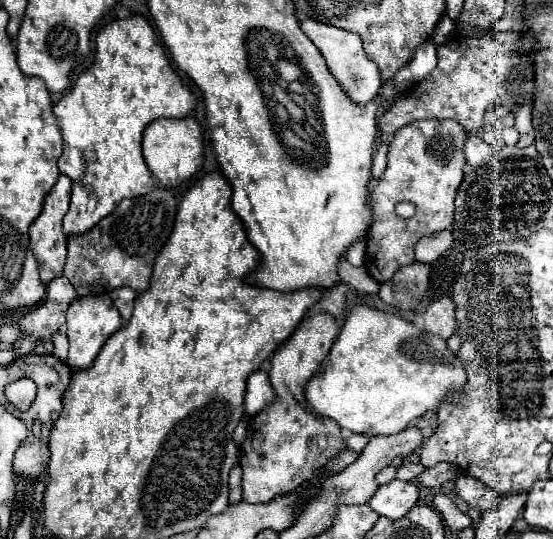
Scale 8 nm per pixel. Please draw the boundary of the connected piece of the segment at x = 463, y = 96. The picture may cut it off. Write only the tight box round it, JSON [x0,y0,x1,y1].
[379,32,535,136]

